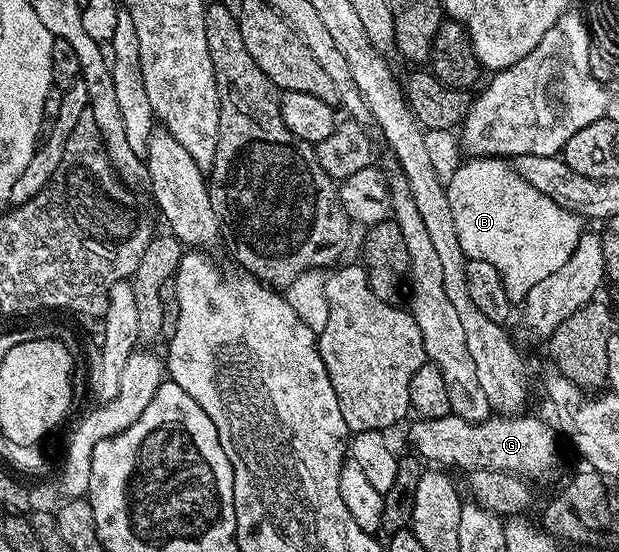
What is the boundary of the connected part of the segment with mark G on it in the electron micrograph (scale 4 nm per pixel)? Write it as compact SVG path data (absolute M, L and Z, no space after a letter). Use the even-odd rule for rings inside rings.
M495 414L476 424L452 415L432 420L419 418L411 428L411 444L424 461L431 460L427 462L447 470L465 468L464 471L470 473L488 468L511 472L522 478L543 476L551 468L551 447L555 444L557 432L551 424L552 429L545 421L527 415Z

